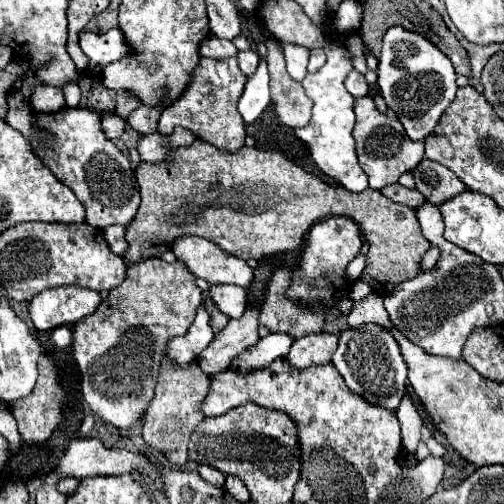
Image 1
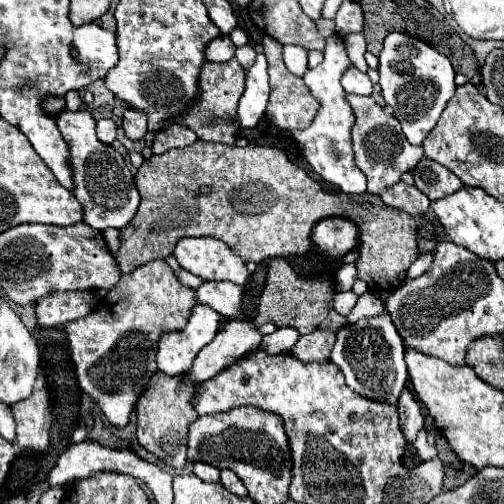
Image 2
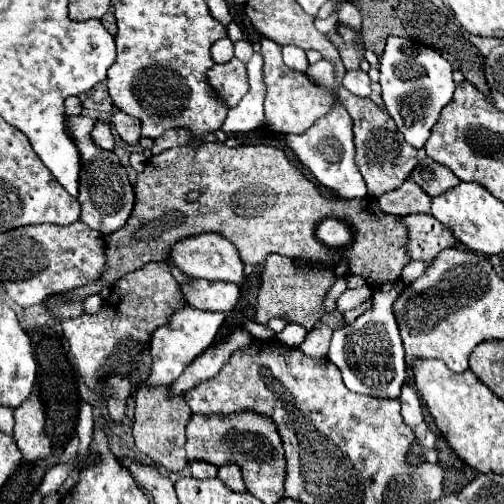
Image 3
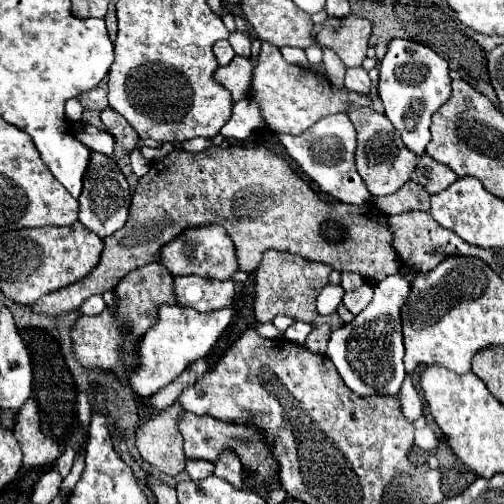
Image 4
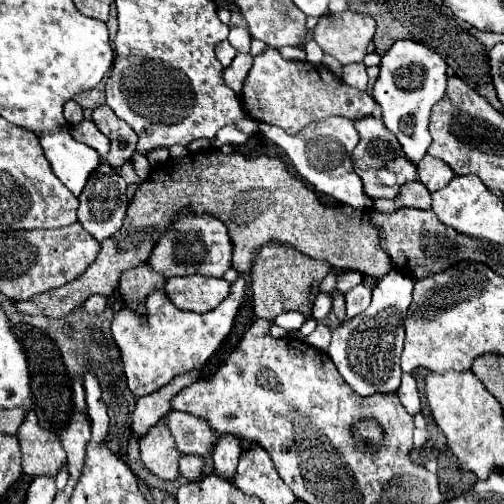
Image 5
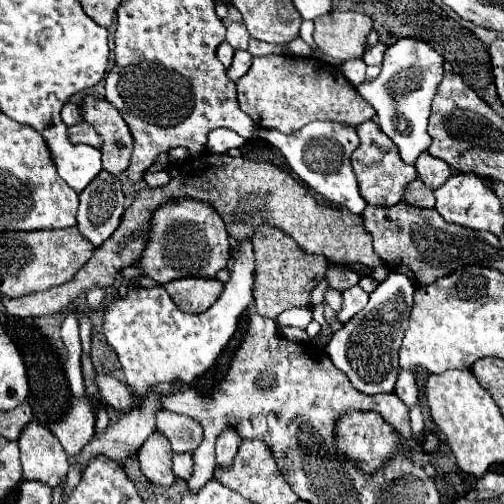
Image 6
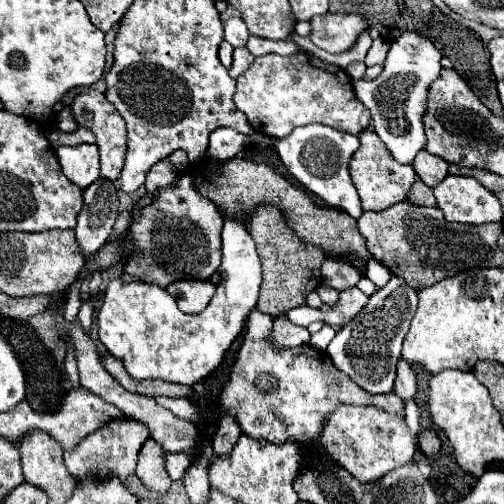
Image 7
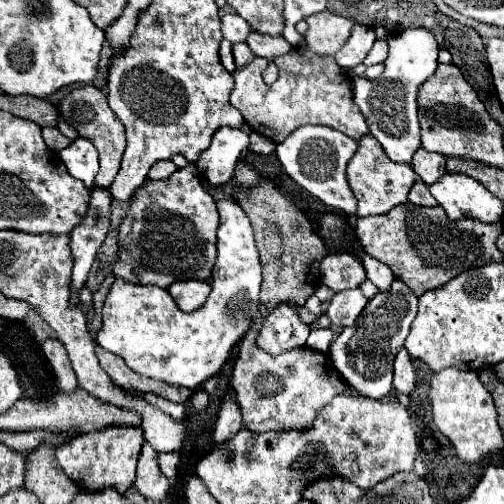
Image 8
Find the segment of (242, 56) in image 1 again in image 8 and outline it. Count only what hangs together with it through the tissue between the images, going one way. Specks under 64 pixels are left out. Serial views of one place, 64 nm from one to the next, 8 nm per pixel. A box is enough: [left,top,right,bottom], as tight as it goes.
[222,12,250,44]

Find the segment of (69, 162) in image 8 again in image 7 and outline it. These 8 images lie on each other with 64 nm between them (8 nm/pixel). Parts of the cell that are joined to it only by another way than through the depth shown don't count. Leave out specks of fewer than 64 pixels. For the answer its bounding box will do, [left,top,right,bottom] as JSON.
[56,144,100,190]

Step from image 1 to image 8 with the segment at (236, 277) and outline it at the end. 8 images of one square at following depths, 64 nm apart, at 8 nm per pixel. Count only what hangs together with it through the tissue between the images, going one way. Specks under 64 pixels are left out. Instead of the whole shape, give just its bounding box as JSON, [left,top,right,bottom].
[112,164,218,288]

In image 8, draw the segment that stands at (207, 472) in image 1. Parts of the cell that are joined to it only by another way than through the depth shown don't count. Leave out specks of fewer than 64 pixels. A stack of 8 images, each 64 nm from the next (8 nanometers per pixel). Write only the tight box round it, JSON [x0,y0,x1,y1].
[158,452,180,480]

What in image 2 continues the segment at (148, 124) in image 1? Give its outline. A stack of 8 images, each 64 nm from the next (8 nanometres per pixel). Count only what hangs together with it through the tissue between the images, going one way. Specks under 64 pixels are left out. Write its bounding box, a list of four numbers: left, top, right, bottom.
[122,110,146,140]

